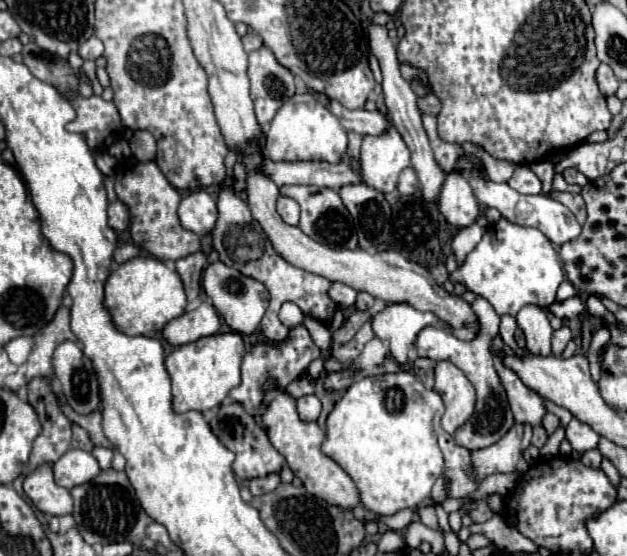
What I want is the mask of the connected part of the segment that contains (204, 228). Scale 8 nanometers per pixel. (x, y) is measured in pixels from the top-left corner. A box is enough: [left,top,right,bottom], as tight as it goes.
[179,189,217,235]

